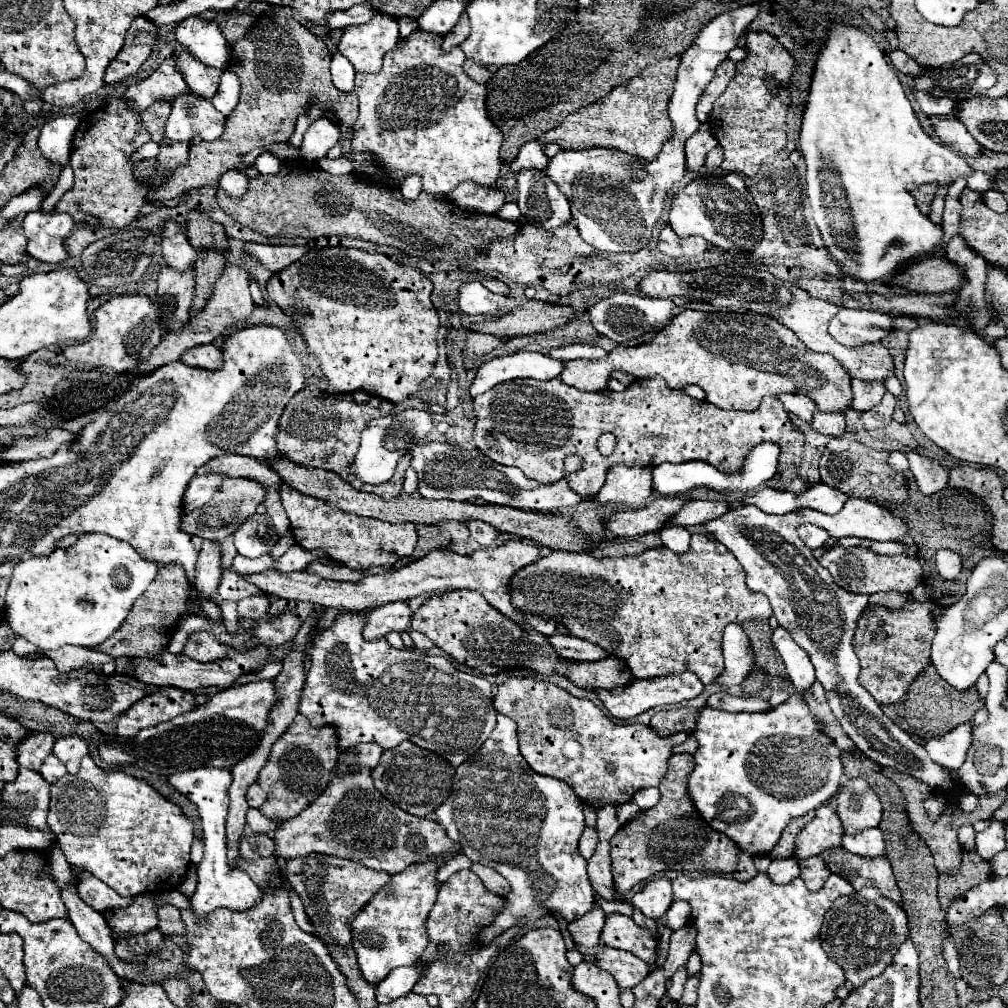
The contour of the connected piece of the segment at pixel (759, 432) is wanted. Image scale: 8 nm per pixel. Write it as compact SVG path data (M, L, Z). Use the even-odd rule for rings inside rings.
M660 376L654 378L642 378L634 380L624 392L612 392L612 390L600 390L600 392L582 392L572 386L566 386L560 378L540 382L540 380L514 380L504 382L488 390L486 394L480 394L474 398L474 412L476 412L476 428L474 428L474 440L482 454L486 454L490 460L502 464L502 466L516 466L520 468L528 478L534 478L538 482L556 482L562 478L562 460L566 454L578 454L584 458L582 470L568 476L568 484L572 490L576 490L582 496L596 496L598 490L604 484L604 478L608 470L616 464L624 466L660 466L666 462L690 462L700 460L706 464L712 464L716 470L724 474L736 474L748 452L758 446L758 442L774 442L780 446L780 460L778 460L778 472L782 486L788 486L796 476L804 452L804 432L788 418L788 412L784 410L782 402L776 396L762 398L760 406L752 412L726 412L718 410L718 406L696 400L688 396L684 390L670 388ZM600 432L612 432L618 438L616 450L612 456L602 456L596 448Z

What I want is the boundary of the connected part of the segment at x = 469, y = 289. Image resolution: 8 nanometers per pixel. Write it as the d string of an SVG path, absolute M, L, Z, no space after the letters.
M480 282L464 284L458 292L458 306L466 314L480 314L480 316L496 314L506 304L506 300L508 300L506 296L490 292Z

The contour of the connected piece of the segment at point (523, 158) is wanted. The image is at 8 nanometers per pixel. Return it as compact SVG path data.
M534 140L534 142L526 142L520 148L518 158L510 164L510 168L514 172L522 172L522 170L546 170L548 160L550 158L544 152L544 144L540 140Z

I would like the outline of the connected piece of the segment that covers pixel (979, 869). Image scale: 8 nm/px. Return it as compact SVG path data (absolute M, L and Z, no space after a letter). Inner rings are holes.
M976 850L962 852L962 862L956 872L940 872L938 874L938 900L940 908L948 910L948 906L968 892L972 886L992 878L992 866Z

